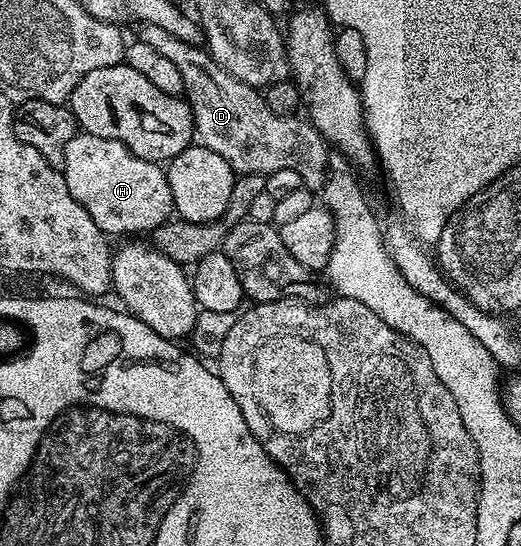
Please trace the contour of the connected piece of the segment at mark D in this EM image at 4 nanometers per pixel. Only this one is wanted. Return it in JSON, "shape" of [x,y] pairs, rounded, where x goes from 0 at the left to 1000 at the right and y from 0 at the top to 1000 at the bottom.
{"shape":[[[276,42],[267,53],[265,75],[284,81],[340,119],[351,176],[367,200],[372,244],[384,266],[430,288],[457,321],[516,321],[553,308],[578,321],[583,346],[618,350],[628,333],[630,286],[635,278],[595,222],[574,212],[539,214],[520,205],[507,174],[491,159],[432,132],[395,90],[342,73],[301,46]]]}

